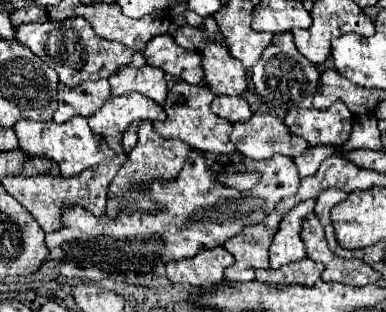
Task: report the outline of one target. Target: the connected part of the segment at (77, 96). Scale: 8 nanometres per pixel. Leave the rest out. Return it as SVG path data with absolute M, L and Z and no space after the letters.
M108 80L96 82L82 82L74 88L60 84L58 86L58 110L54 112L54 122L62 124L74 116L88 118L96 110L102 108L102 102L110 98L110 84Z

